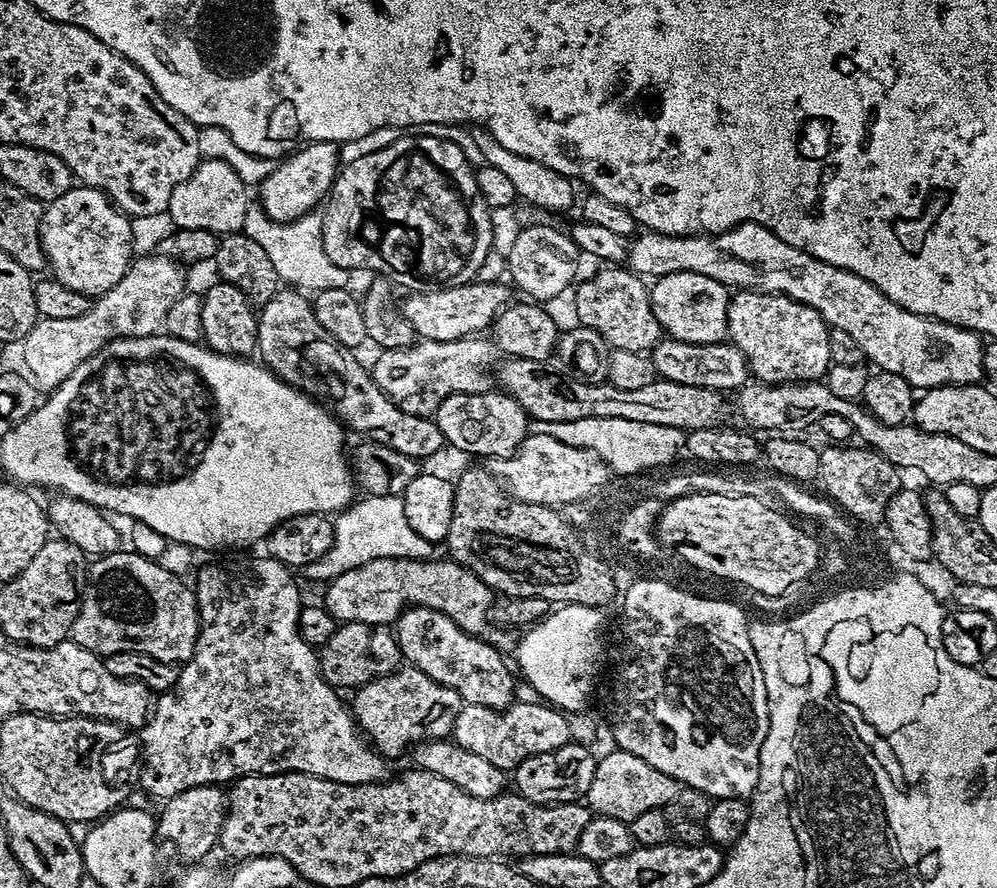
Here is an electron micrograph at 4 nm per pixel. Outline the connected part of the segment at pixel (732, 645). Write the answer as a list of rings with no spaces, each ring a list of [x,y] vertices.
[[[657,578],[650,580],[636,580],[628,589],[623,589],[622,600],[624,596],[624,661],[620,664],[620,669],[616,672],[616,677],[612,680],[612,740],[617,749],[621,752],[629,752],[635,754],[638,758],[642,758],[642,762],[650,762],[650,766],[654,766],[654,770],[662,770],[662,774],[670,774],[670,778],[677,780],[680,785],[686,788],[693,788],[699,792],[704,792],[707,796],[721,800],[722,798],[738,798],[743,800],[751,797],[758,786],[758,770],[760,769],[760,751],[762,750],[762,742],[768,733],[770,726],[770,710],[768,709],[768,699],[766,698],[766,682],[762,678],[762,666],[758,662],[758,654],[754,654],[754,646],[750,642],[750,634],[748,626],[749,617],[744,617],[744,612],[736,604],[731,604],[728,600],[711,600],[708,596],[695,596],[697,593],[692,590],[677,588]]]

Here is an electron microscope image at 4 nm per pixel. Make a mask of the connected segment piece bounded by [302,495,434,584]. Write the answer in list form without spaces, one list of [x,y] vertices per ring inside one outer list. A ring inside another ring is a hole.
[[[380,495],[366,496],[362,501],[355,501],[348,508],[339,513],[333,521],[335,530],[334,542],[330,550],[322,558],[310,563],[302,570],[303,576],[314,582],[326,584],[333,578],[341,576],[348,570],[357,569],[358,566],[365,565],[366,562],[377,561],[378,558],[394,558],[395,560],[427,560],[433,557],[433,543],[422,539],[408,524],[404,515],[404,504],[401,496]]]

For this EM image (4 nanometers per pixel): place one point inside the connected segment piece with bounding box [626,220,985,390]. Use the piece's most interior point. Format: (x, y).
(929, 353)

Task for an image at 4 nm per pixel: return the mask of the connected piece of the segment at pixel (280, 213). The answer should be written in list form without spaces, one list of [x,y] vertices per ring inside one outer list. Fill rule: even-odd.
[[[318,140],[297,147],[287,158],[281,159],[276,169],[258,186],[259,205],[270,219],[280,224],[290,223],[313,211],[332,191],[332,183],[342,167],[339,147],[331,140]]]

